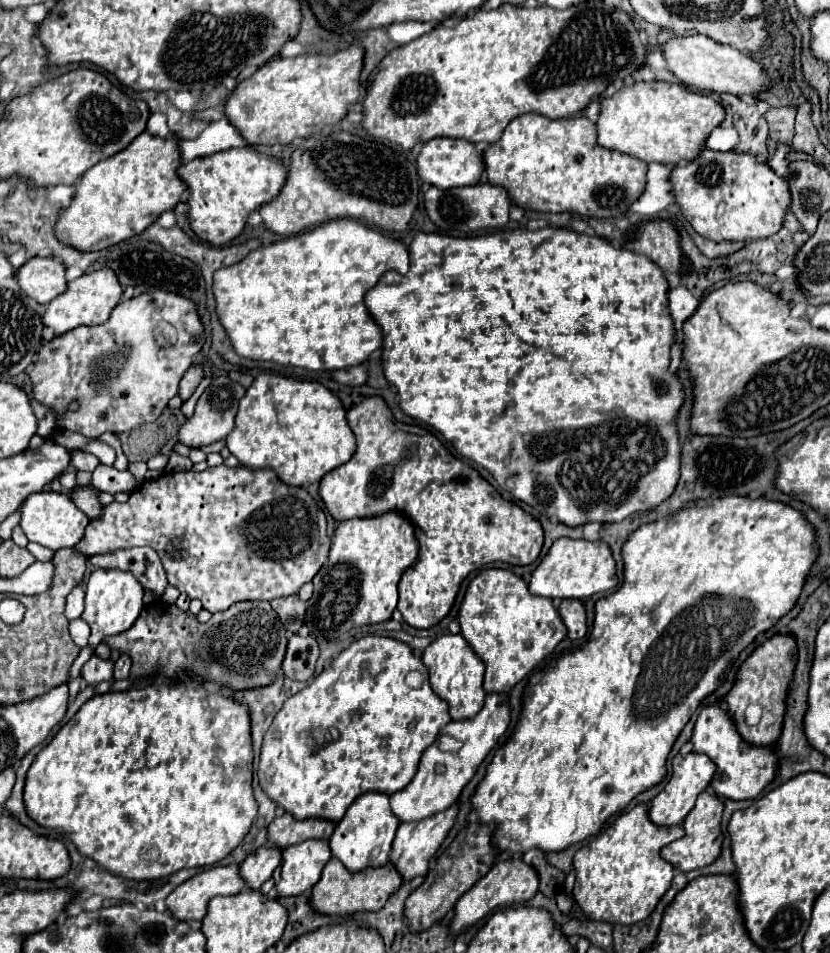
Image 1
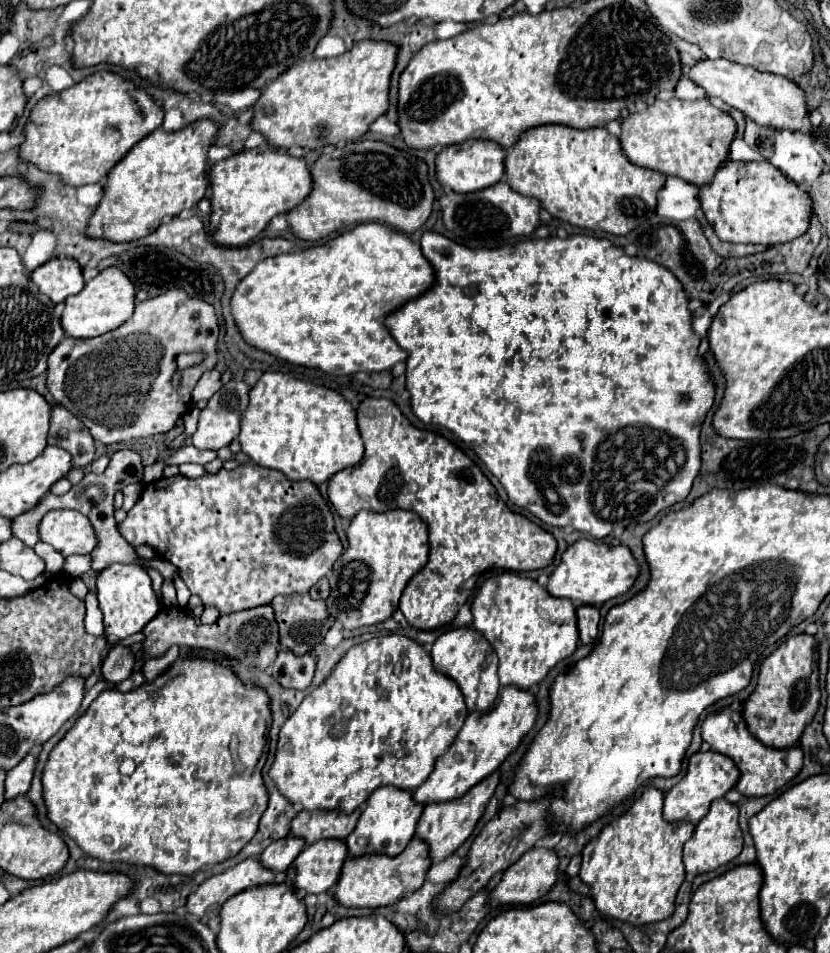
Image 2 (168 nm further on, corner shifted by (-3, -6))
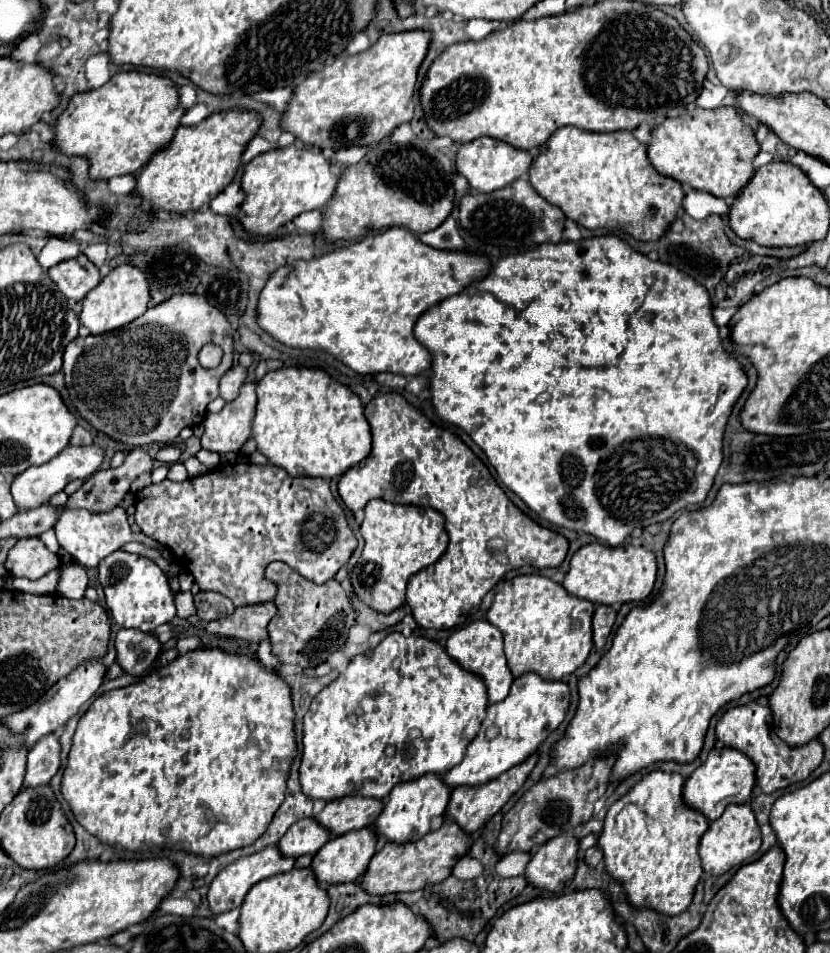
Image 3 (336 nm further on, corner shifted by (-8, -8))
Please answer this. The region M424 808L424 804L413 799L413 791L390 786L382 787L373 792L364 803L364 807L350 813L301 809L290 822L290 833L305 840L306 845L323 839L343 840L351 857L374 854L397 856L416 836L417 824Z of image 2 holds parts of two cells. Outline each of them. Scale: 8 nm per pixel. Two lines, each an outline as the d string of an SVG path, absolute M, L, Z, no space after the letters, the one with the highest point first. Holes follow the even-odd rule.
M390 786L377 788L361 808L361 815L353 832L345 839L349 855L351 857L374 854L399 855L416 836L417 824L424 808L424 804L413 799L413 791L404 791Z
M362 809L346 813L342 811L302 810L290 822L290 833L305 840L306 845L323 839L345 841L359 821Z

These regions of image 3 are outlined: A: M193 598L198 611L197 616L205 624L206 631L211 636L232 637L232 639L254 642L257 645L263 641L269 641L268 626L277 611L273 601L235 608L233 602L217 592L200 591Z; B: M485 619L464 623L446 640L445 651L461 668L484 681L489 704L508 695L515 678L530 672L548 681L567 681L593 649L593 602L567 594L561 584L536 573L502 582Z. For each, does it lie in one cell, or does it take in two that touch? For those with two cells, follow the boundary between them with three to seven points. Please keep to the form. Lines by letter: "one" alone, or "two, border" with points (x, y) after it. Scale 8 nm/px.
A: two, border (235, 608), (226, 617), (214, 619), (205, 624)
B: two, border (484, 619), (501, 634), (502, 648), (507, 667), (514, 678)

